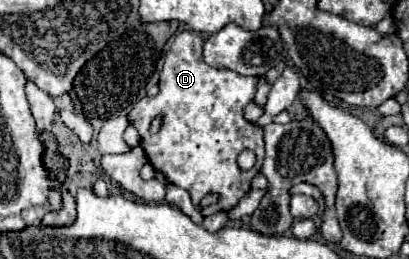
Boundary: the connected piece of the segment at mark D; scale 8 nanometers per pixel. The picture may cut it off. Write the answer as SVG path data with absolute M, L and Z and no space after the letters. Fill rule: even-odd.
M182 31L174 37L160 73L160 93L140 99L128 113L128 121L138 129L140 145L150 165L160 171L168 183L188 191L196 207L206 193L220 195L216 205L198 207L200 213L208 217L218 211L230 211L250 191L254 175L262 169L264 139L262 127L244 119L244 107L254 99L258 79L206 65L202 45L204 39L194 31ZM156 115L164 115L164 125L152 135L150 121ZM242 149L256 153L256 165L250 171L242 171L236 165L236 157Z

